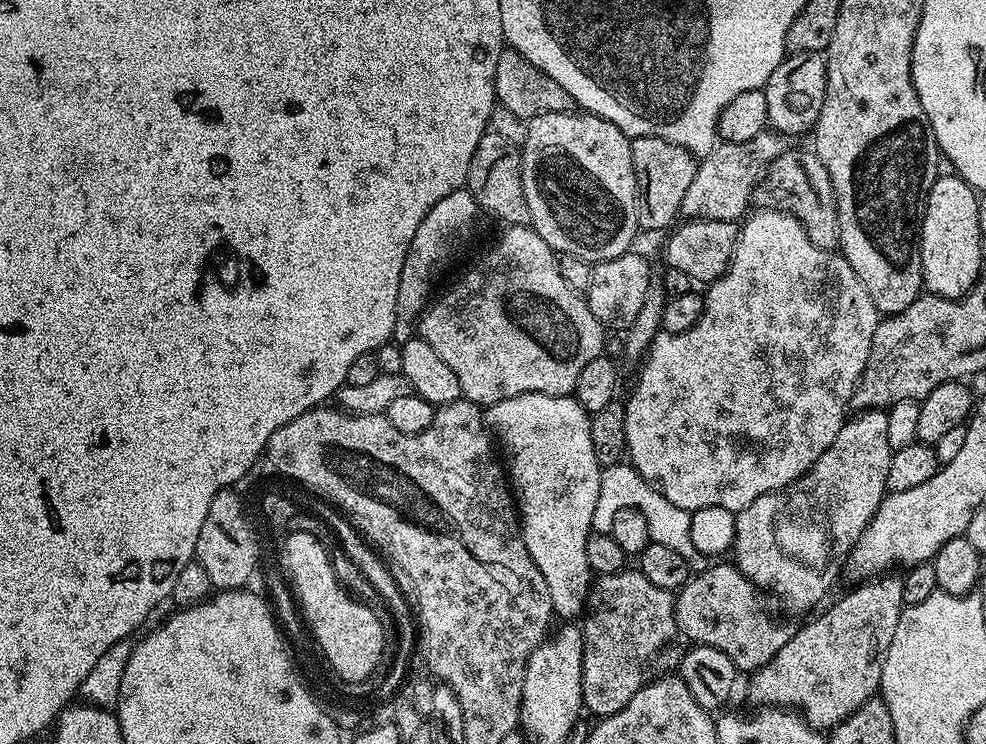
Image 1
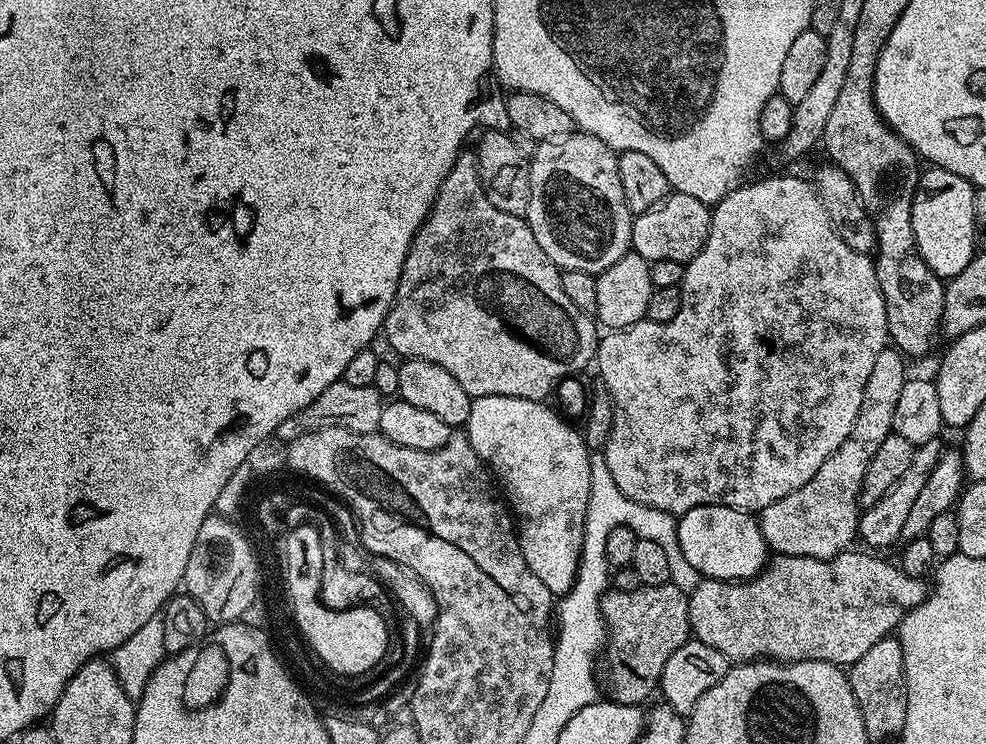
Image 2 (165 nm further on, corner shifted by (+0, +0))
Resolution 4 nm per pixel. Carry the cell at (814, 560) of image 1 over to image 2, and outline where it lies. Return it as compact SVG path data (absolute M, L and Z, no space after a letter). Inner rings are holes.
M886 346L882 354L878 354L874 367L870 369L870 378L866 378L866 394L862 394L862 406L858 410L858 418L854 418L850 434L846 434L846 442L842 442L842 446L838 446L838 450L834 450L834 454L830 454L830 458L822 462L818 474L814 474L814 478L810 478L806 486L794 490L794 494L786 494L786 498L766 506L758 514L762 538L773 553L781 556L809 556L829 560L831 556L845 551L851 545L848 543L852 539L854 541L857 539L862 511L860 491L866 476L866 466L870 466L870 458L878 454L882 442L886 442L886 438L893 435L894 409L906 379L904 363L906 363L905 357L895 346Z

